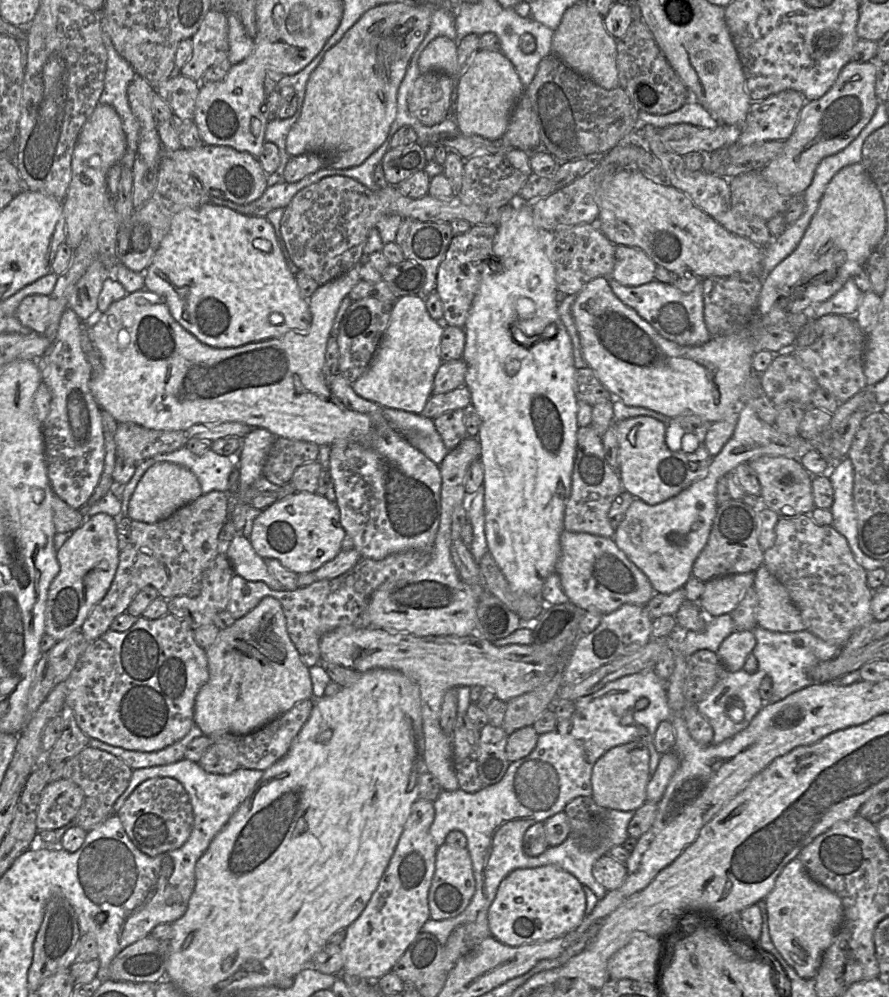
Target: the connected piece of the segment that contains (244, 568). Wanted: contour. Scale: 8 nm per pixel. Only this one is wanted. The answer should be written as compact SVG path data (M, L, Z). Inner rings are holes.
M237 533L226 549L226 555L231 561L234 574L246 580L263 581L274 590L285 589L283 585L270 574L265 560L259 556L249 538Z

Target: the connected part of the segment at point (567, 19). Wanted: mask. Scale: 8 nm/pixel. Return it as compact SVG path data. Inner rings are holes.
M578 1L563 14L552 37L552 52L577 73L606 90L619 86L616 67L616 39L605 29L603 17L585 1Z

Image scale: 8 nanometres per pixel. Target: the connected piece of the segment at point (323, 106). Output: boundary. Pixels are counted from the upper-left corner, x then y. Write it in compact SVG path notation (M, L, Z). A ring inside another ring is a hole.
M388 3L371 8L365 12L344 34L344 36L325 53L323 59L314 69L308 79L300 117L292 126L287 135L286 150L291 157L309 152L317 153L327 160L327 167L333 169L347 169L362 164L384 143L390 131L390 127L396 118L398 89L406 74L413 53L423 41L430 28L434 9L438 9L438 7L433 7L426 3L417 3L414 6L409 6L402 3Z

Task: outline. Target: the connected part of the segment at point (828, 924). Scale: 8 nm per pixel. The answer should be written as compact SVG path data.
M796 857L785 865L766 897L771 940L784 960L803 979L814 979L825 951L844 920L840 897L815 881Z

